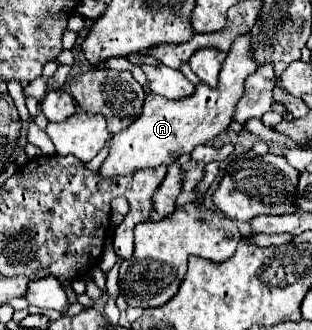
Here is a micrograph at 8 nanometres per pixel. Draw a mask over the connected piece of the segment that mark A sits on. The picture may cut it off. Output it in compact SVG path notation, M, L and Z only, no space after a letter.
M242 34L232 42L232 48L222 62L222 70L218 76L218 86L210 88L204 82L196 84L196 92L190 98L168 100L156 94L148 94L144 100L144 110L126 130L112 136L110 154L104 160L100 174L104 178L130 174L138 168L156 168L170 166L182 154L190 154L194 146L206 144L214 140L220 132L224 132L234 120L234 106L244 94L244 80L258 70L258 62L252 52L252 36Z

